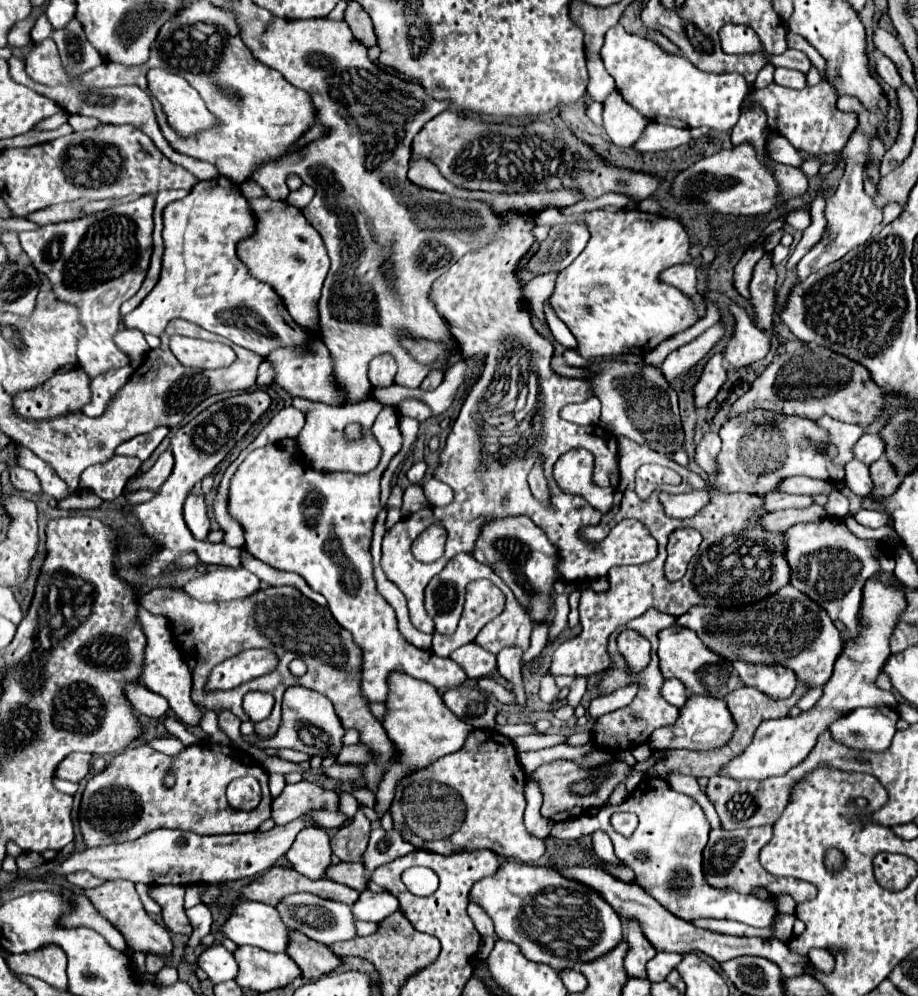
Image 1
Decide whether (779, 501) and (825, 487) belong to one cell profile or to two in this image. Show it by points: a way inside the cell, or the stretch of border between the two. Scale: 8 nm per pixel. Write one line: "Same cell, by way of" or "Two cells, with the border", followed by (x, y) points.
Two cells, with the border (776, 490), (778, 492), (783, 492), (791, 495), (813, 496)

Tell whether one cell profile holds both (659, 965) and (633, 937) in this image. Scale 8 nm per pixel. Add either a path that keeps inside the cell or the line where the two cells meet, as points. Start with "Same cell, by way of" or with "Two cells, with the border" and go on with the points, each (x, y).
Two cells, with the border (647, 977), (647, 963), (657, 954), (657, 952)

